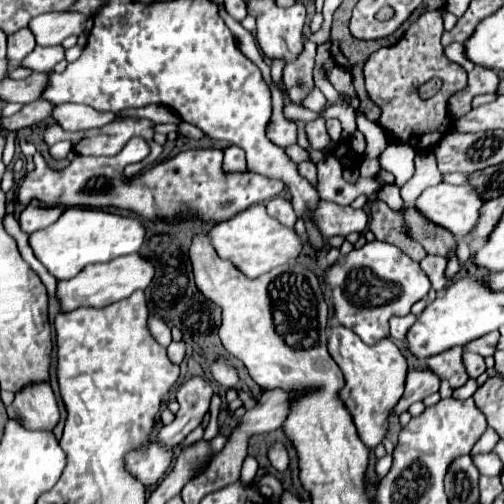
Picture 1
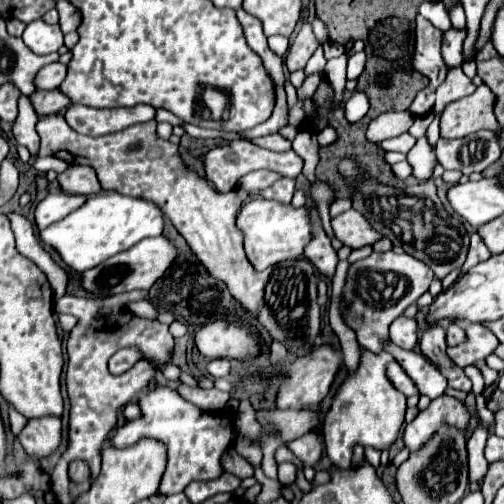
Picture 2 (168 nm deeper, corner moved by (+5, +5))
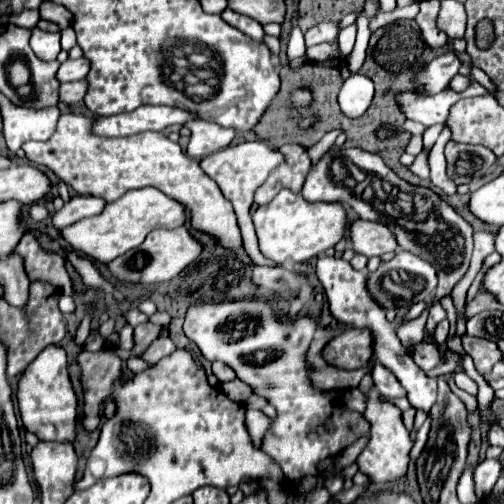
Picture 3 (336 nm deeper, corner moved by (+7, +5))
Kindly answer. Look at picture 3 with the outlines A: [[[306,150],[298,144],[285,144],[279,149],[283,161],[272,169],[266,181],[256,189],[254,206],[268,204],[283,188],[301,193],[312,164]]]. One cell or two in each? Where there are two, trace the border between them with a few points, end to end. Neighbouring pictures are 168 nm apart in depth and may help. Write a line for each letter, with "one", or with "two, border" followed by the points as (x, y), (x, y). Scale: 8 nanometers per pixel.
A: one

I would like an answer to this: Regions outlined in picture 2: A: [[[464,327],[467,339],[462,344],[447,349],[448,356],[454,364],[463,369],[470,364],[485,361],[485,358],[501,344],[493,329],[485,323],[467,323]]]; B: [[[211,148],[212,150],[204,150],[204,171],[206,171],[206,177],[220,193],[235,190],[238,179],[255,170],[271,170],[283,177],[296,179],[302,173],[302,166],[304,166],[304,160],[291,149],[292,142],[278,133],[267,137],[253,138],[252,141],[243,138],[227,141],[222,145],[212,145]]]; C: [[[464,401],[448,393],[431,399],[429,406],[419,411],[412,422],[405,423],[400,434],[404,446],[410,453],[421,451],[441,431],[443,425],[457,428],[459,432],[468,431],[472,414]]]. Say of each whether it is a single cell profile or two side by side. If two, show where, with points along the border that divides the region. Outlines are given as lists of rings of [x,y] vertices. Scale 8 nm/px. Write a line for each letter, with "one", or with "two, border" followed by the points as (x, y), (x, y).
A: one
B: two, border (251, 141), (261, 147), (274, 151), (290, 149)
C: one

